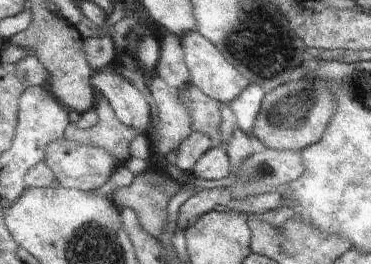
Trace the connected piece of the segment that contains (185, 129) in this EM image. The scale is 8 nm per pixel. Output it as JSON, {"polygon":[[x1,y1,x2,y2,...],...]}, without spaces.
{"polygon":[[154,78,148,89,156,102,159,117,158,125,155,125,158,130,154,137,152,134,151,144,157,146,155,150,165,157,170,152,176,152,182,141,193,131,190,114,178,98,178,89,162,78]]}

